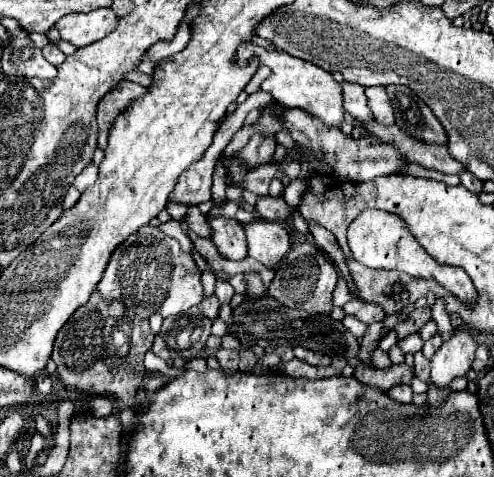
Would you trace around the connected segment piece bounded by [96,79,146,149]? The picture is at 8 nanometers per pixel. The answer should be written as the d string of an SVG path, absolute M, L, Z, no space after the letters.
M122 79L112 91L108 91L96 109L96 119L98 119L98 147L106 147L106 139L108 139L108 127L112 125L112 119L116 119L116 115L120 115L120 111L124 111L124 107L144 95L146 87L132 83L128 79Z

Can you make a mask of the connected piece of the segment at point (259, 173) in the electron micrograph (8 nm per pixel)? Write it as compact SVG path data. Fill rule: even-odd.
M264 163L260 167L248 169L244 179L242 179L240 189L248 189L248 191L252 191L256 195L268 195L268 185L276 177L276 173L278 173L276 163Z

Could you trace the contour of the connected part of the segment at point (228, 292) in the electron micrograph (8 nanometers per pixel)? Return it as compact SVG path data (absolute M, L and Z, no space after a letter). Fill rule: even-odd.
M226 281L216 283L216 297L220 303L230 303L232 295L234 295L234 289L230 287L230 283L226 283Z

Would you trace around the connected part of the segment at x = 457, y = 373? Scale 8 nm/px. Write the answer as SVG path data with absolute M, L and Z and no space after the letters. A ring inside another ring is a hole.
M456 331L450 341L442 343L440 351L436 351L430 361L430 385L446 389L456 377L464 377L472 369L476 347L478 343L468 331Z

